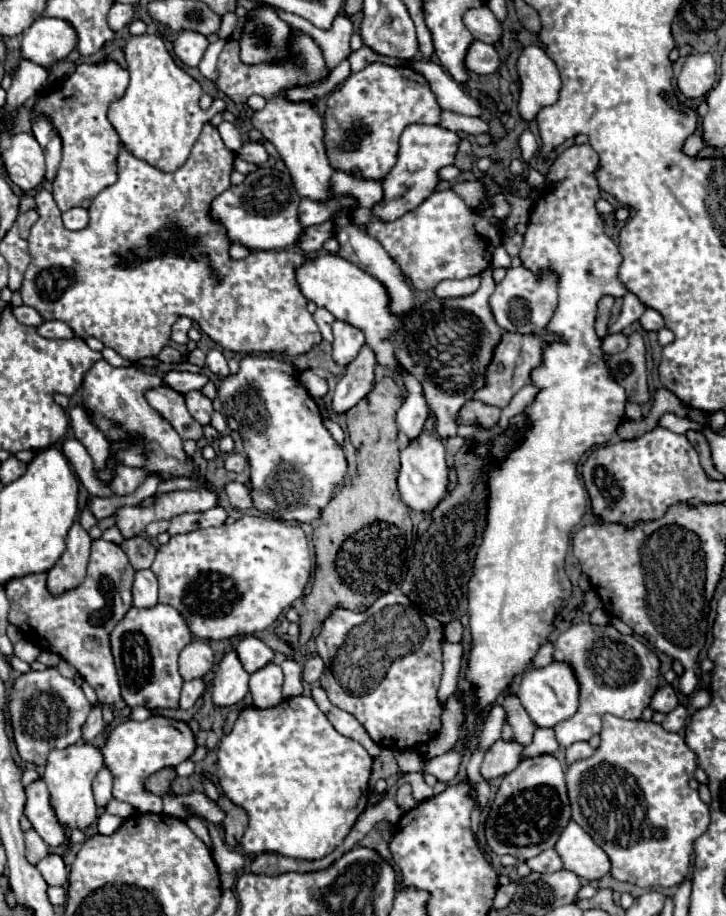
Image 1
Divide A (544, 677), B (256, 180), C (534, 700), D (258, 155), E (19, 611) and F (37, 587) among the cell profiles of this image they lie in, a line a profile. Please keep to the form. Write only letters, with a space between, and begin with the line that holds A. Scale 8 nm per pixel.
A C
B
D
E F

